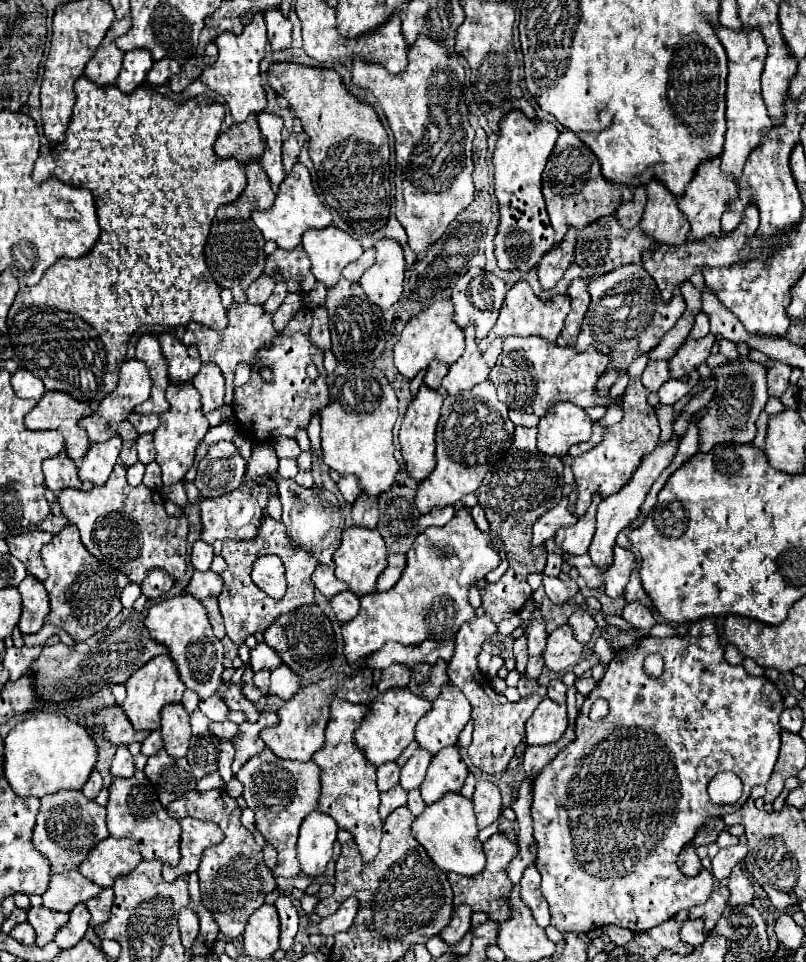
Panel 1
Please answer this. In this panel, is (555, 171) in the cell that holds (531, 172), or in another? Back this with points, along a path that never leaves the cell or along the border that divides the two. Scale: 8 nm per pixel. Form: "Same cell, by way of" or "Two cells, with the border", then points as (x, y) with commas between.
Two cells, with the border (544, 196), (542, 192), (542, 174), (545, 170), (551, 151), (554, 149), (555, 143), (557, 142), (557, 139), (559, 138), (560, 134)

